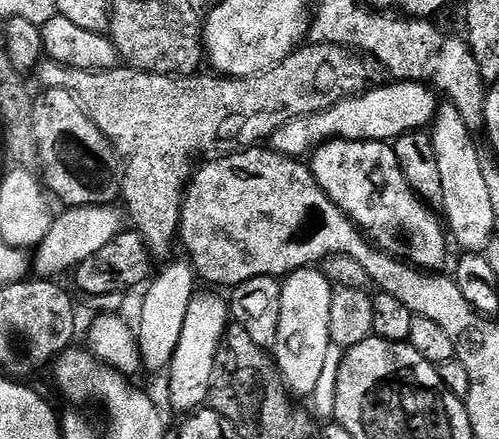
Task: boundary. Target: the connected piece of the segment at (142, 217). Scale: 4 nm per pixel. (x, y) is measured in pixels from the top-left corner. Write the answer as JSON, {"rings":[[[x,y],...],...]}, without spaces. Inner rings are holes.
{"rings":[[[317,43],[299,46],[284,61],[280,61],[280,65],[243,79],[219,77],[214,73],[157,75],[125,65],[113,67],[111,71],[80,71],[49,61],[38,63],[36,76],[43,83],[43,88],[64,89],[64,93],[72,93],[72,97],[76,97],[76,105],[80,105],[80,109],[84,109],[96,129],[100,129],[100,133],[110,139],[115,156],[121,163],[120,199],[123,204],[126,202],[125,214],[129,222],[130,219],[134,222],[131,223],[133,230],[141,235],[151,256],[155,260],[169,260],[169,255],[174,251],[174,243],[176,247],[176,240],[179,238],[182,197],[186,194],[186,184],[194,174],[199,160],[203,157],[233,155],[235,151],[257,147],[269,140],[276,129],[288,125],[288,121],[332,109],[332,105],[340,101],[361,95],[371,82],[361,61],[363,62],[349,47]]]}

